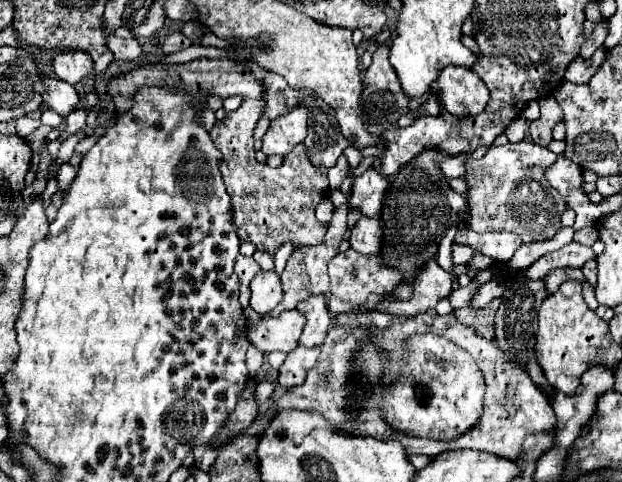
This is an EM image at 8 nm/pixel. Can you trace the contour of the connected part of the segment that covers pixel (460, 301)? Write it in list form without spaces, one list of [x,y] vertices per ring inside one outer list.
[[[471,279],[471,283],[469,283],[467,287],[463,287],[463,289],[455,289],[455,291],[451,293],[451,297],[449,297],[449,299],[451,299],[451,307],[453,307],[455,311],[468,307],[477,289],[479,289],[477,279]]]

